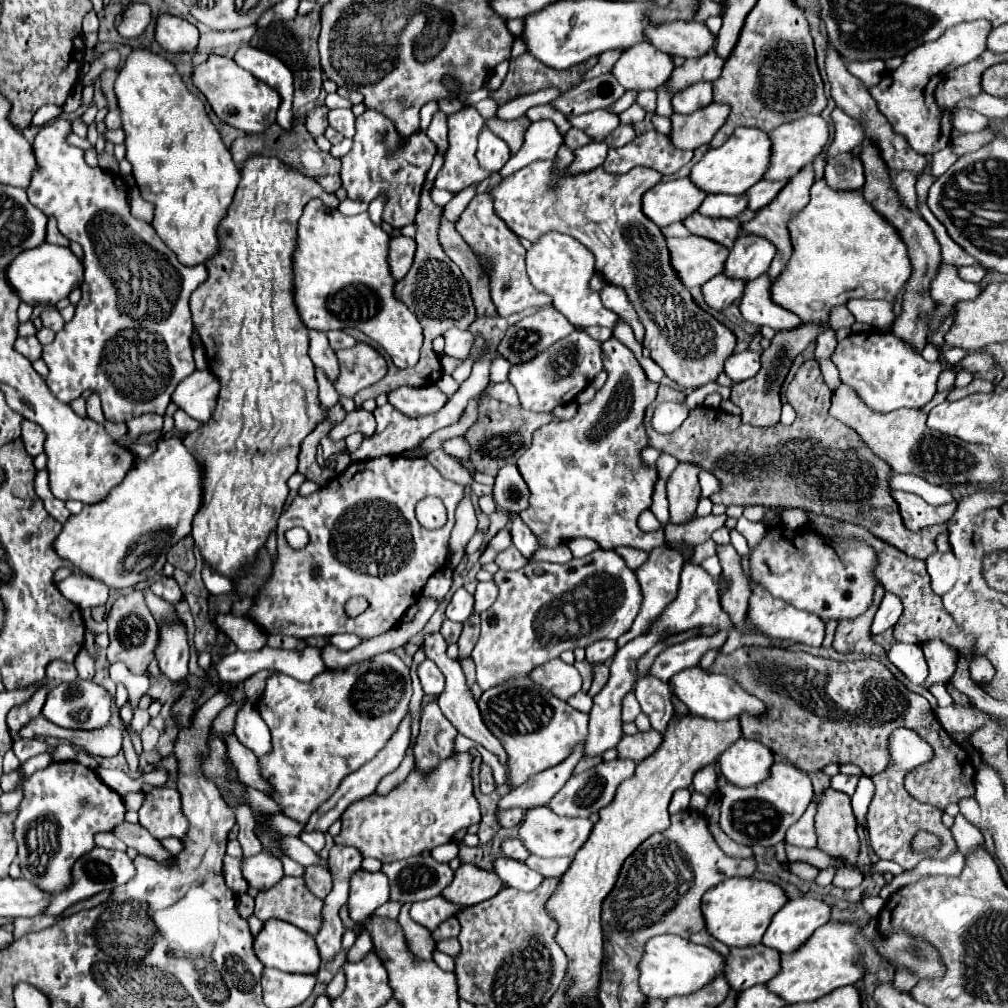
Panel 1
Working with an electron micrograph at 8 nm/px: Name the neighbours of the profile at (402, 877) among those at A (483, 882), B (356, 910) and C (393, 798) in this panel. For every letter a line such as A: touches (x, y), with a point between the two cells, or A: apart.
A: touches (448, 884)
B: touches (388, 883)
C: touches (402, 859)

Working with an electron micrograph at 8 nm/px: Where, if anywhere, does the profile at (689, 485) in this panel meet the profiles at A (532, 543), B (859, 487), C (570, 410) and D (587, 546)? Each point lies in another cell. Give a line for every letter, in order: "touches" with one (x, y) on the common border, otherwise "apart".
A: apart
B: touches (691, 463)
C: apart
D: apart

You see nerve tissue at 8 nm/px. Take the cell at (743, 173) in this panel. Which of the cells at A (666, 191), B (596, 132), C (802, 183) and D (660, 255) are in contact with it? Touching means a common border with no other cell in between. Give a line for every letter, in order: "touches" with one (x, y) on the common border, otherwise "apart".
A: touches (696, 186)
B: apart
C: apart
D: apart

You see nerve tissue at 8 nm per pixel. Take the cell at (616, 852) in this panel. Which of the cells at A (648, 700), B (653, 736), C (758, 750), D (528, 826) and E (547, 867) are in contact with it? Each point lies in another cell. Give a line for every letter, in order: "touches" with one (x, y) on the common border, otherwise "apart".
A: touches (667, 724)
B: touches (652, 752)
C: touches (727, 747)
D: touches (586, 840)
E: touches (569, 868)

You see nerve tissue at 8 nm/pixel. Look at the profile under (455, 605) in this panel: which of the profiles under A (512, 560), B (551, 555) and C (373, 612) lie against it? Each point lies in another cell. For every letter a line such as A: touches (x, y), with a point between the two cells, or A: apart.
A: apart
B: apart
C: apart

